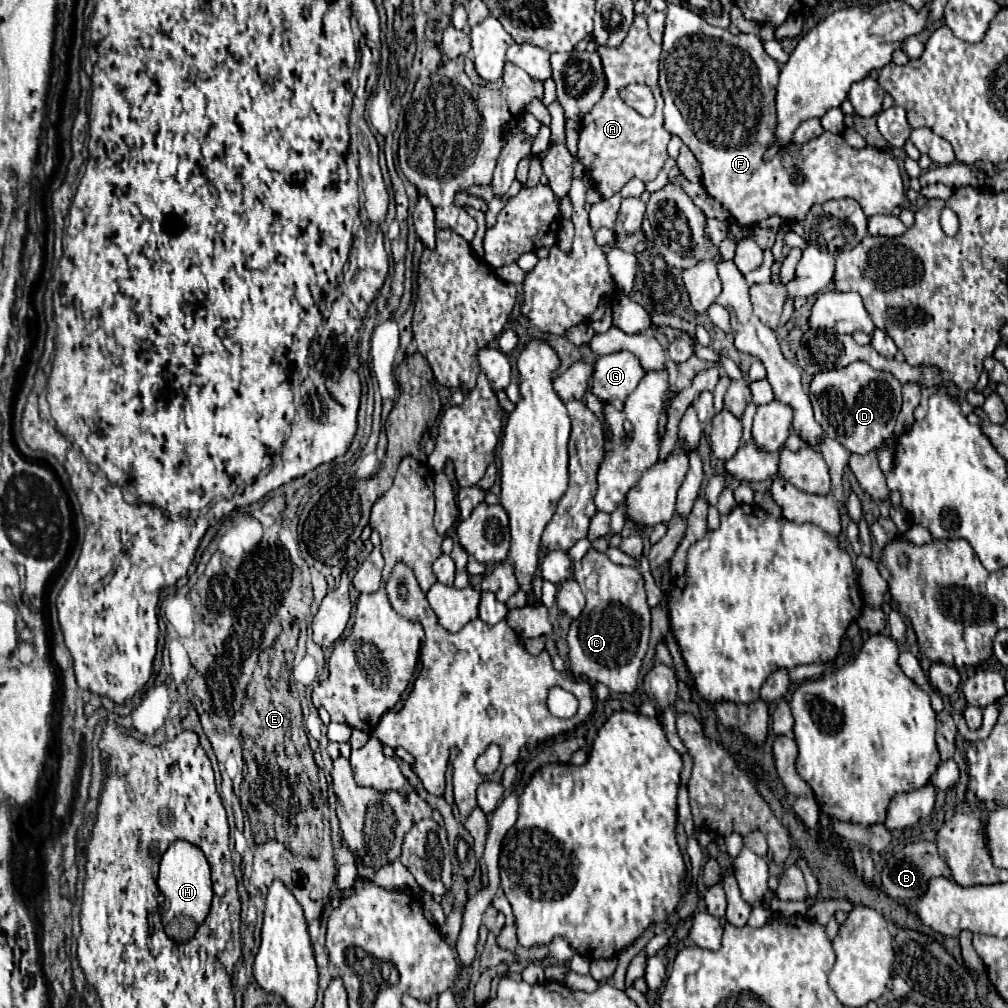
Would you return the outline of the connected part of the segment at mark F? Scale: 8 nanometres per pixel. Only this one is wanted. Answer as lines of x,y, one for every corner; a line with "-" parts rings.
683,6
667,8
663,52
659,62
659,90
665,100
665,128
669,134
679,136
691,148
703,170
703,186
707,194
729,210
733,220
751,230
757,222
769,216
781,216
789,222
803,222
813,204
827,200
853,198
863,208
865,216
891,214
895,206
905,200
905,190
899,166
891,152
881,148
853,148
839,134
823,132
819,138
805,144
789,142
771,160
763,160
771,136
775,136
775,84
779,82
779,66
767,56
763,42
755,34
733,34
723,28
707,24
699,14

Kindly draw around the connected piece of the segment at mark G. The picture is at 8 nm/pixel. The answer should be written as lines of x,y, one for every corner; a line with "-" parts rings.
631,352
599,356
595,362
591,392
601,400
601,404
623,408
625,398
637,388
645,374
645,368

